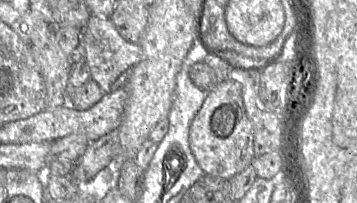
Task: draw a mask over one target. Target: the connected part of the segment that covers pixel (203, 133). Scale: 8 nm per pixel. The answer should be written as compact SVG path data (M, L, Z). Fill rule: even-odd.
M239 77L219 82L206 98L191 122L190 149L205 174L230 180L251 165L254 157L254 128L243 104Z

